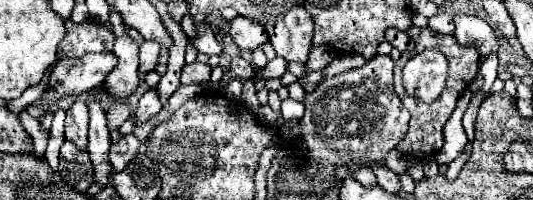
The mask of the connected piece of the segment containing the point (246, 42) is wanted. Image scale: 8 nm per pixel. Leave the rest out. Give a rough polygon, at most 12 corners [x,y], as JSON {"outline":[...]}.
{"outline":[[246,17],[228,21],[240,49],[258,49],[268,41],[264,27]]}

